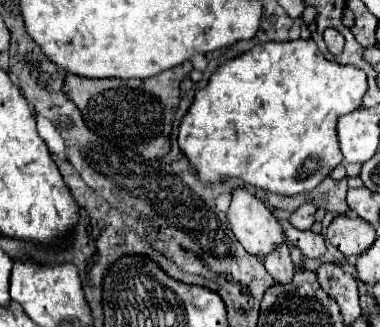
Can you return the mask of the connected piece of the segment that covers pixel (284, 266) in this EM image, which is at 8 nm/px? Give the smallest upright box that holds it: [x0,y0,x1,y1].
[265,244,295,284]

